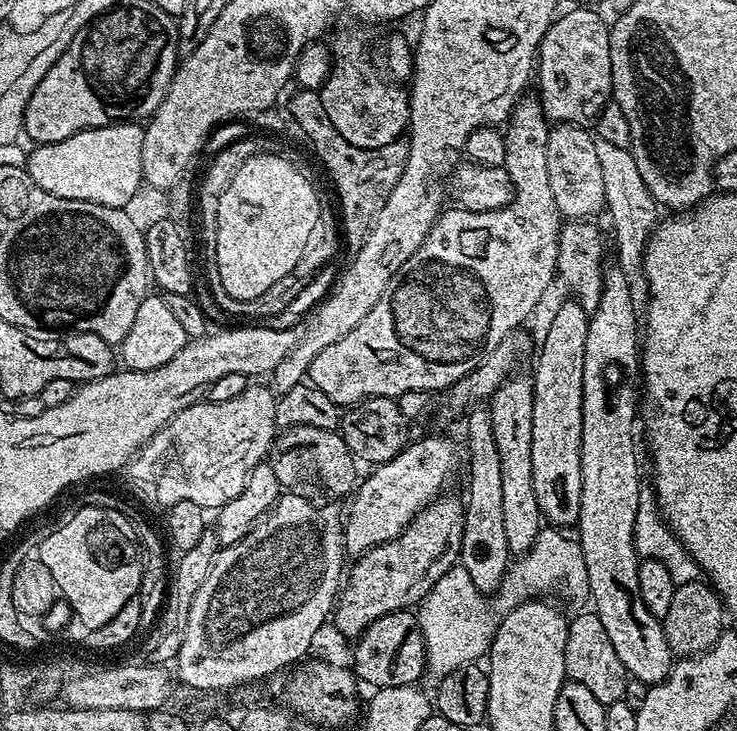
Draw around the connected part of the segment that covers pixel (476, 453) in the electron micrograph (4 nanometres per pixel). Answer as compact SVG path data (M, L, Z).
M487 407L471 409L466 419L468 456L472 461L468 464L468 500L463 501L464 529L458 564L470 574L478 591L492 594L499 588L504 573L510 567L506 526L502 522L502 462L498 458L498 446L494 446L494 426Z

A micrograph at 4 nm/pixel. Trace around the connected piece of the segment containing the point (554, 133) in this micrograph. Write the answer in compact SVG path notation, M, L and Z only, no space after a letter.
M557 123L549 129L546 146L546 170L549 171L550 190L553 191L554 202L563 219L586 220L605 209L605 186L602 179L602 166L598 163L598 153L595 151L595 135L591 135L587 127L576 124Z

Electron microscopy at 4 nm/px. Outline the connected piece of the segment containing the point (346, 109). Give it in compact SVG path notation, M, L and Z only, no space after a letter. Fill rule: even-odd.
M340 40L331 45L330 51L334 57L332 71L318 89L330 126L334 126L350 146L359 148L381 148L401 139L409 131L409 93L372 69L362 45Z

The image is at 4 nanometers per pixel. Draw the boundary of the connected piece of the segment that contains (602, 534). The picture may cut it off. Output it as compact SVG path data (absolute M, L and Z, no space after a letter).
M619 266L605 267L600 295L595 297L588 317L586 355L582 358L582 506L578 543L586 562L591 607L606 629L614 651L618 653L618 662L622 662L629 677L651 686L668 678L674 657L666 642L661 617L650 614L640 597L636 573L638 557L632 541L642 491L640 464L636 461L636 440L632 437L632 431L638 428L638 385L642 380L642 328L638 316L636 320L636 304L626 282L626 274Z

